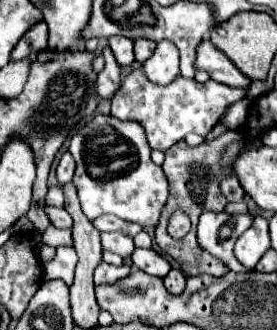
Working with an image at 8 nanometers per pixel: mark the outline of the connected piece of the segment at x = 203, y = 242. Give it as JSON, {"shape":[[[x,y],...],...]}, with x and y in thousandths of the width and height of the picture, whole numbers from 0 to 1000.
{"shape":[[[747,639],[718,658],[711,730],[740,761],[769,767],[769,779],[812,791],[819,815],[877,821],[884,809],[848,785],[841,748],[856,718],[899,694],[906,664],[913,658],[899,645],[819,652],[819,645]]]}

